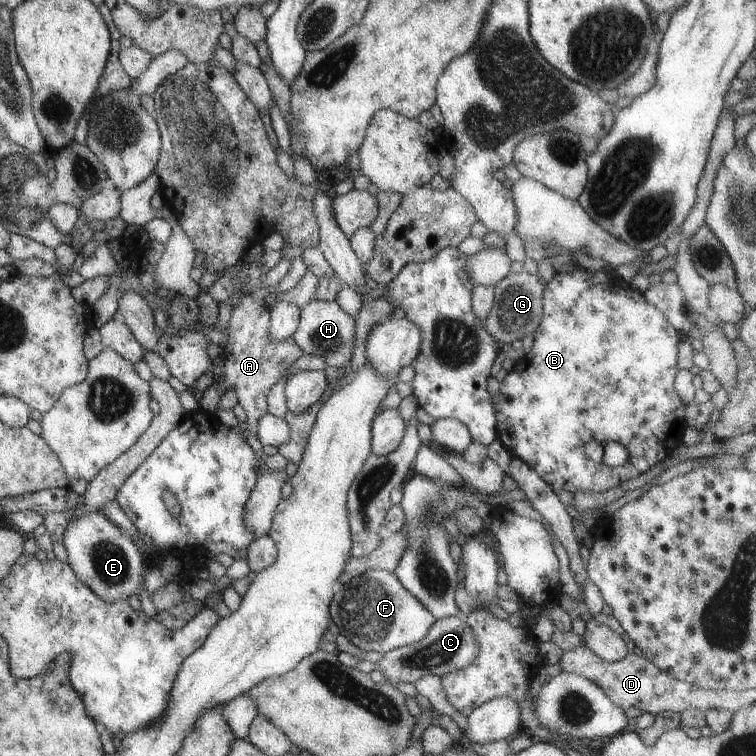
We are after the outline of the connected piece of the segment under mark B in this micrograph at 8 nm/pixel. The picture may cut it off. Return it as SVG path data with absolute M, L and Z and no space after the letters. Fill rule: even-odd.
M577 266L572 271L568 273L555 273L554 277L548 284L545 285L545 289L543 290L543 317L538 325L538 328L536 328L535 332L533 333L534 336L534 343L531 348L531 350L526 353L523 357L519 358L517 361L515 361L515 365L513 366L512 370L508 372L504 380L500 384L500 394L493 398L493 405L494 410L496 410L496 430L498 433L498 439L500 439L500 442L504 444L506 447L506 450L508 452L511 452L513 456L516 456L520 459L522 459L530 468L533 468L554 490L558 493L563 493L563 495L571 495L573 496L576 492L606 492L606 490L611 490L612 488L616 488L619 484L622 484L622 482L626 482L626 480L630 480L630 478L634 478L638 476L639 474L642 474L643 472L646 472L647 470L650 470L652 466L656 466L658 462L664 460L666 456L672 454L676 448L678 448L682 444L682 437L684 434L684 430L686 430L687 423L686 423L686 407L684 402L682 402L682 398L678 396L678 392L676 392L676 389L674 388L674 382L676 375L678 374L678 344L680 340L682 340L682 332L678 332L672 324L670 324L669 320L654 306L654 304L650 304L648 300L646 300L645 294L642 294L640 290L635 289L630 285L630 282L626 282L620 275L618 275L615 270L612 272L606 271L606 270L599 270L596 272L590 272L588 269L584 269L580 266ZM592 440L596 440L596 442L618 442L618 444L622 444L626 450L628 450L628 460L626 460L626 464L623 464L622 466L618 466L618 468L613 466L608 466L607 464L604 464L603 462L600 462L600 464L596 464L596 462L592 462L592 460L588 460L586 458L586 450L584 449L584 446L588 444L588 442L592 442Z

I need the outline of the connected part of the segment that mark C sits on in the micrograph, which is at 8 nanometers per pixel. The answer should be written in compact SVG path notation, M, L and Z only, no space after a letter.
M449 616L434 622L422 640L386 652L382 659L376 662L376 670L386 678L386 681L383 682L385 685L400 682L415 683L424 675L441 677L448 672L462 670L470 666L476 656L478 656L478 644L476 644L476 636L472 628L465 624L463 617Z

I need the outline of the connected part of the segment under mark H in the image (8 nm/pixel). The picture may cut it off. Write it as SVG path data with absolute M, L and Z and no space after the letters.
M313 299L301 308L298 328L293 334L296 344L306 354L316 354L324 358L327 366L344 370L344 375L352 373L351 358L355 348L356 321L350 314L334 301Z

